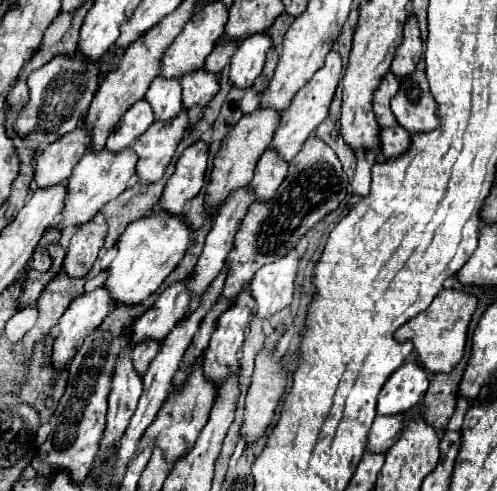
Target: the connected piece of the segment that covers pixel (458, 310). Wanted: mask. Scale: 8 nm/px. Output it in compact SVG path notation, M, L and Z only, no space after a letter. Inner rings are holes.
M441 290L423 314L415 316L411 322L403 324L395 332L395 340L411 342L415 360L429 374L451 372L463 356L465 340L467 340L467 324L471 320L471 314L475 312L475 308L477 308L477 298L473 294L467 294L463 290Z

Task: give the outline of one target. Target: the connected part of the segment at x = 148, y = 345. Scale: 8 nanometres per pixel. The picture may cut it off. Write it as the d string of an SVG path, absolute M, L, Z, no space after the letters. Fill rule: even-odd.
M143 342L135 346L135 350L131 352L131 362L139 376L147 372L147 366L151 364L151 358L155 358L157 352L159 352L159 342Z

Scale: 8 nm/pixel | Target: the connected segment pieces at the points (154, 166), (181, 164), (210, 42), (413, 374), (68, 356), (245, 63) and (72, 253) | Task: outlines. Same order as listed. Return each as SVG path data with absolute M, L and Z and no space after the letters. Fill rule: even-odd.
M183 110L175 122L157 122L151 124L149 130L139 136L139 140L131 146L131 150L139 156L137 160L137 180L141 186L161 180L165 168L169 166L179 140L187 130L187 112Z
M195 142L189 146L177 162L175 174L167 180L159 208L169 216L181 216L187 200L195 198L205 184L209 146L205 142Z
M211 2L211 6L203 6L203 10L199 10L199 14L193 14L191 18L193 24L185 24L183 32L175 38L175 42L165 50L163 58L161 58L161 68L159 74L163 78L181 78L187 72L199 70L205 62L205 58L211 54L213 46L217 44L217 40L221 38L223 30L225 30L225 22L227 22L227 6L223 2Z
M407 360L391 378L385 382L377 398L379 416L395 416L415 408L429 386L429 374L415 362Z
M97 288L89 294L75 298L69 310L61 316L57 326L57 336L53 340L51 366L63 372L81 348L83 340L103 322L103 318L113 310L113 302L107 290Z
M255 34L243 40L235 54L231 56L231 72L229 80L233 86L245 90L251 88L255 78L261 74L265 64L265 54L271 48L271 38L267 34Z
M93 220L83 226L83 230L77 230L71 238L69 250L65 254L61 270L69 278L85 278L87 272L91 270L93 262L97 260L97 254L103 246L103 234L105 234L105 224L95 224Z

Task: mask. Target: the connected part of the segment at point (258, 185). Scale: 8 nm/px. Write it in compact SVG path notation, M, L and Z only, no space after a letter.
M267 148L257 162L255 176L247 190L257 196L257 202L269 202L277 194L277 188L283 182L285 174L287 162L279 160L279 156L271 148Z

